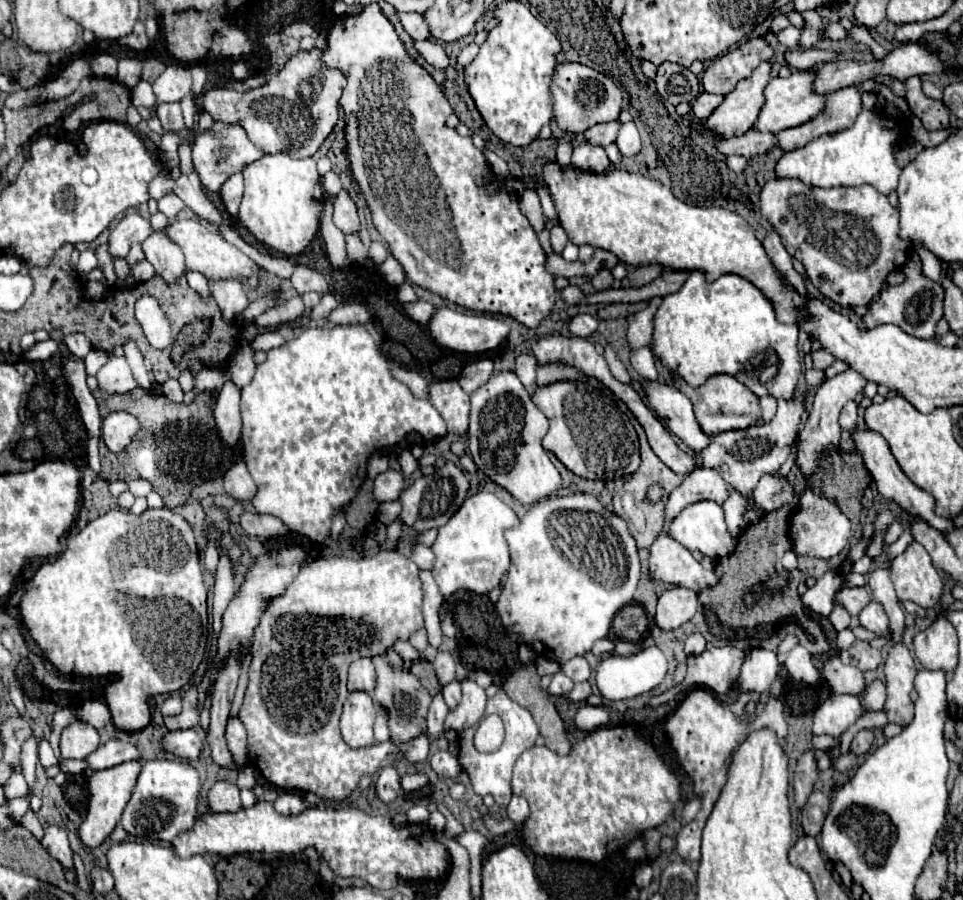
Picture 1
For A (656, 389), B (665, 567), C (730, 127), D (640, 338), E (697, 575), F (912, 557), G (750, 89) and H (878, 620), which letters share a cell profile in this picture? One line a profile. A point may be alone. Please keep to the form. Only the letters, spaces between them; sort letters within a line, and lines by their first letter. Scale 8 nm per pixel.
A
B E
C G
D
F
H

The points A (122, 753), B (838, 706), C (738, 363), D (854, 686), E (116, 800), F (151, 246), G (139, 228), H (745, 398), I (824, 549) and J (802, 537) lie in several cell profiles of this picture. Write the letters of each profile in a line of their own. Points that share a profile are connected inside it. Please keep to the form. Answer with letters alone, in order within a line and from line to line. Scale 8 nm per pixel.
A
B
C
D
E
F
G
H
I J

